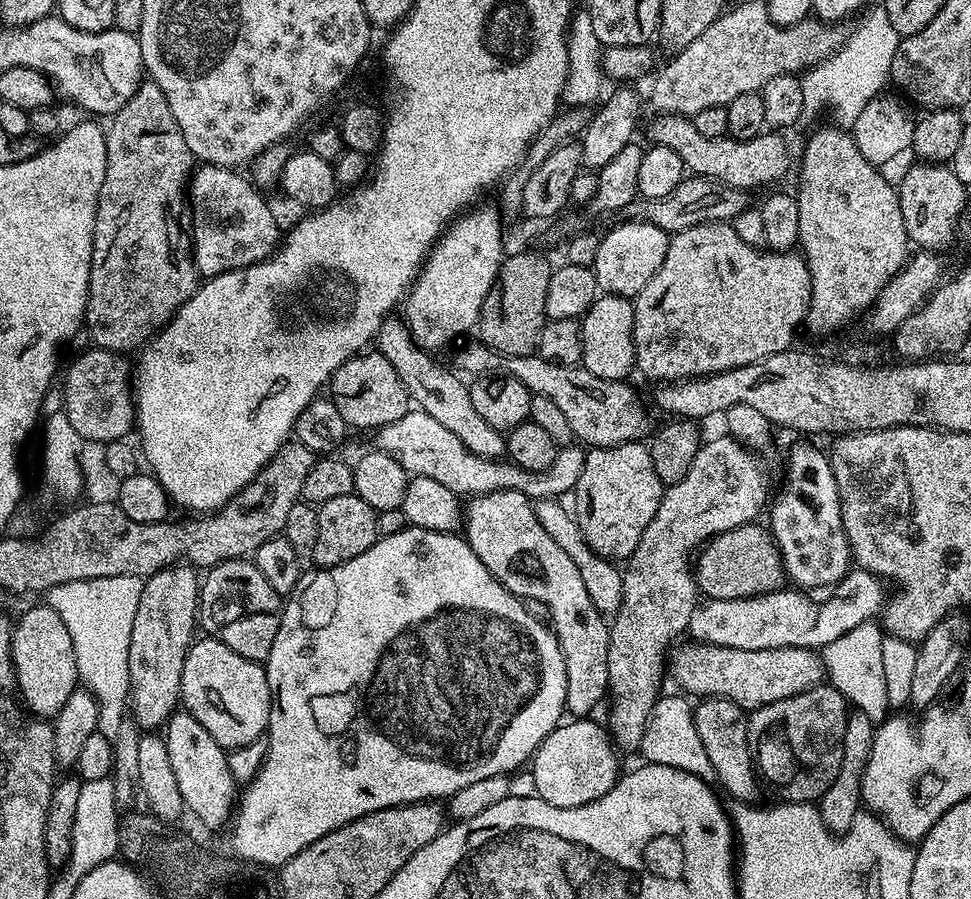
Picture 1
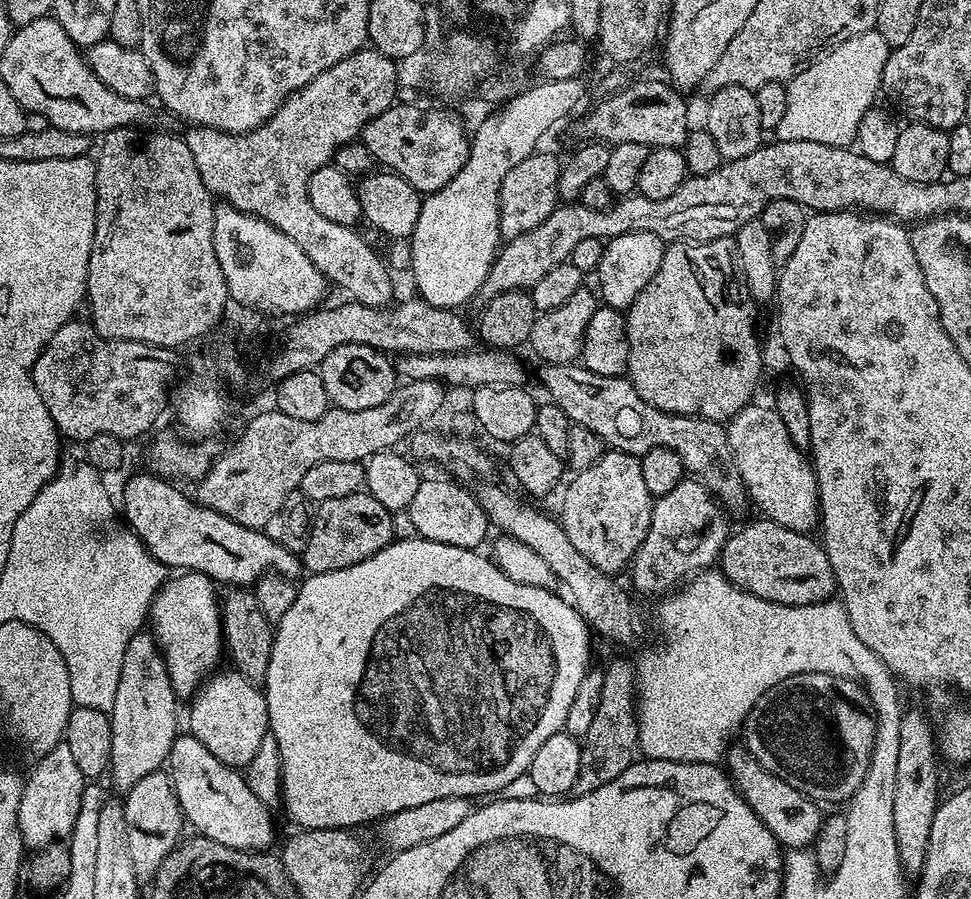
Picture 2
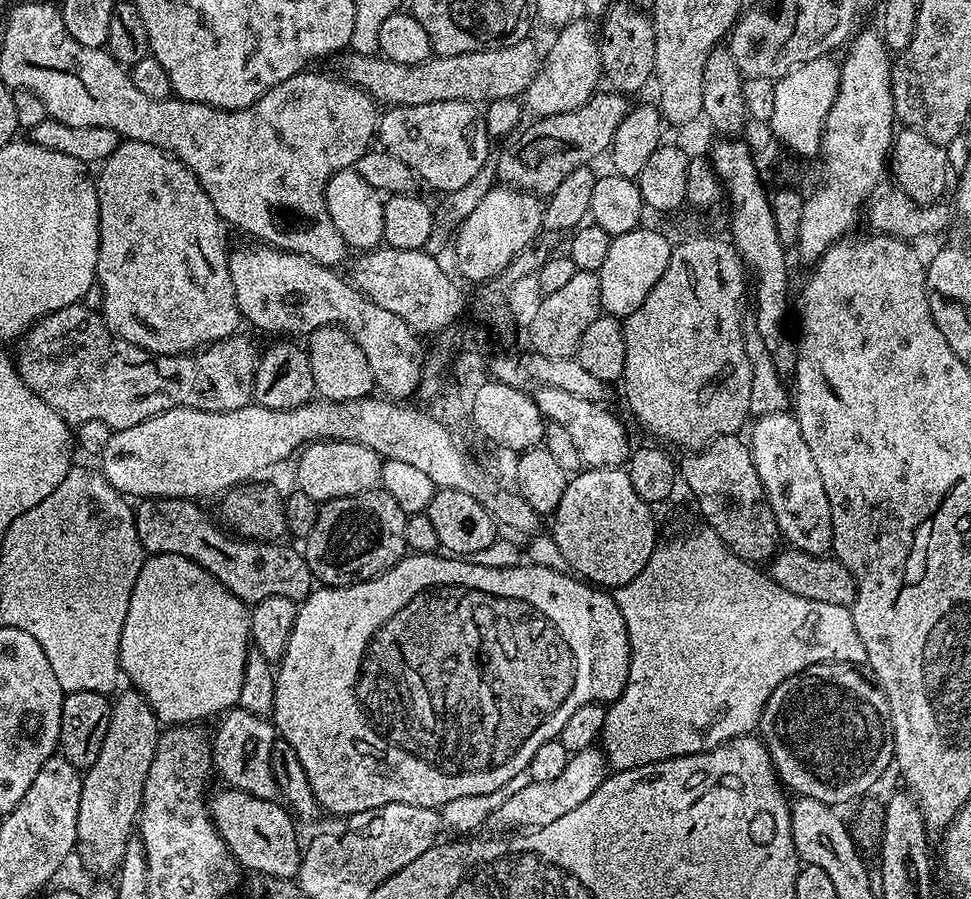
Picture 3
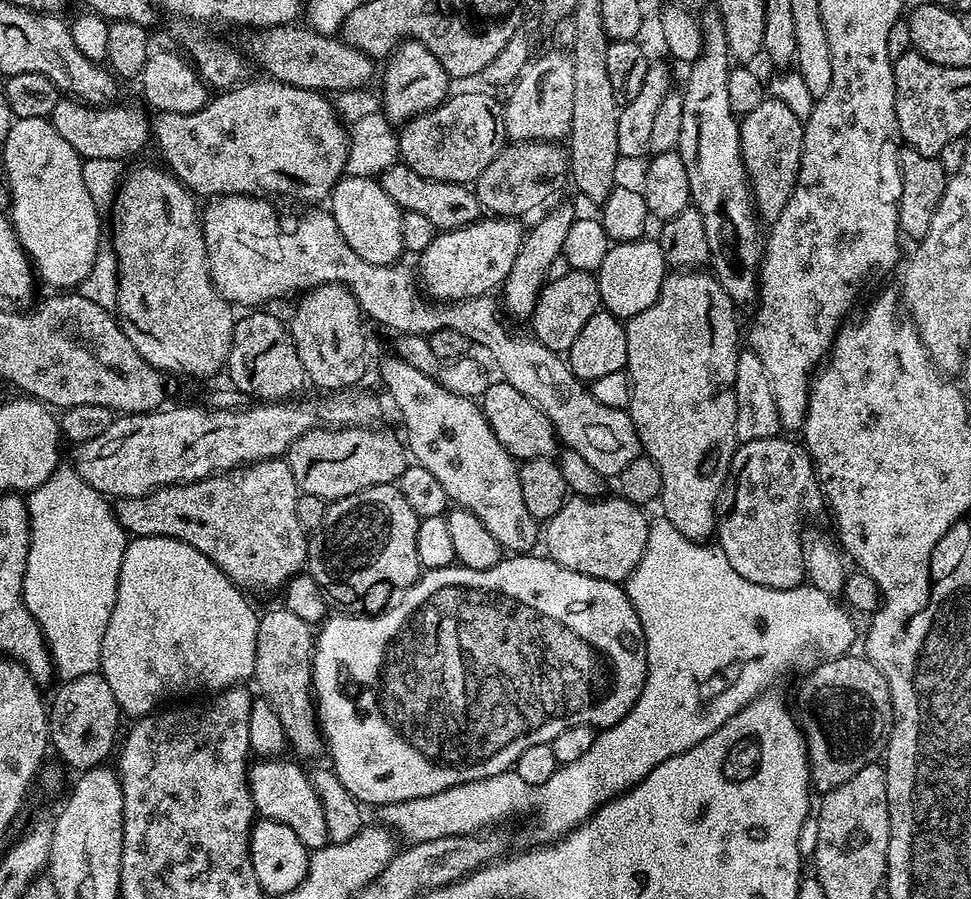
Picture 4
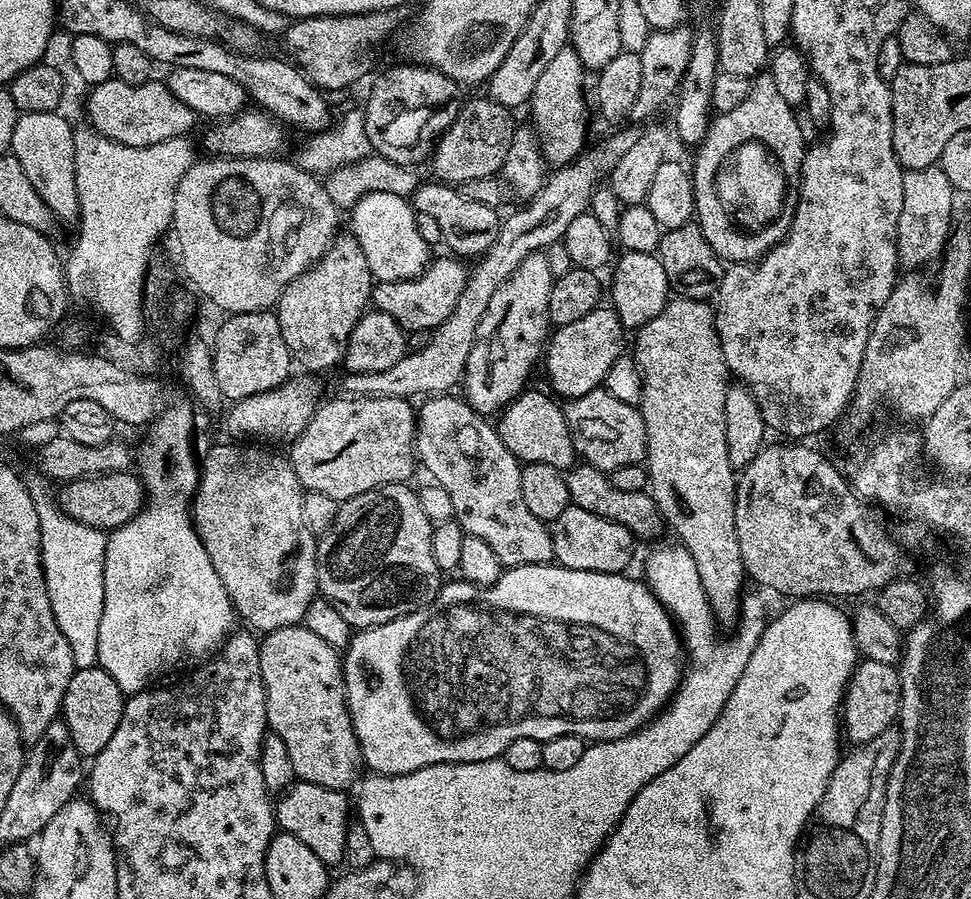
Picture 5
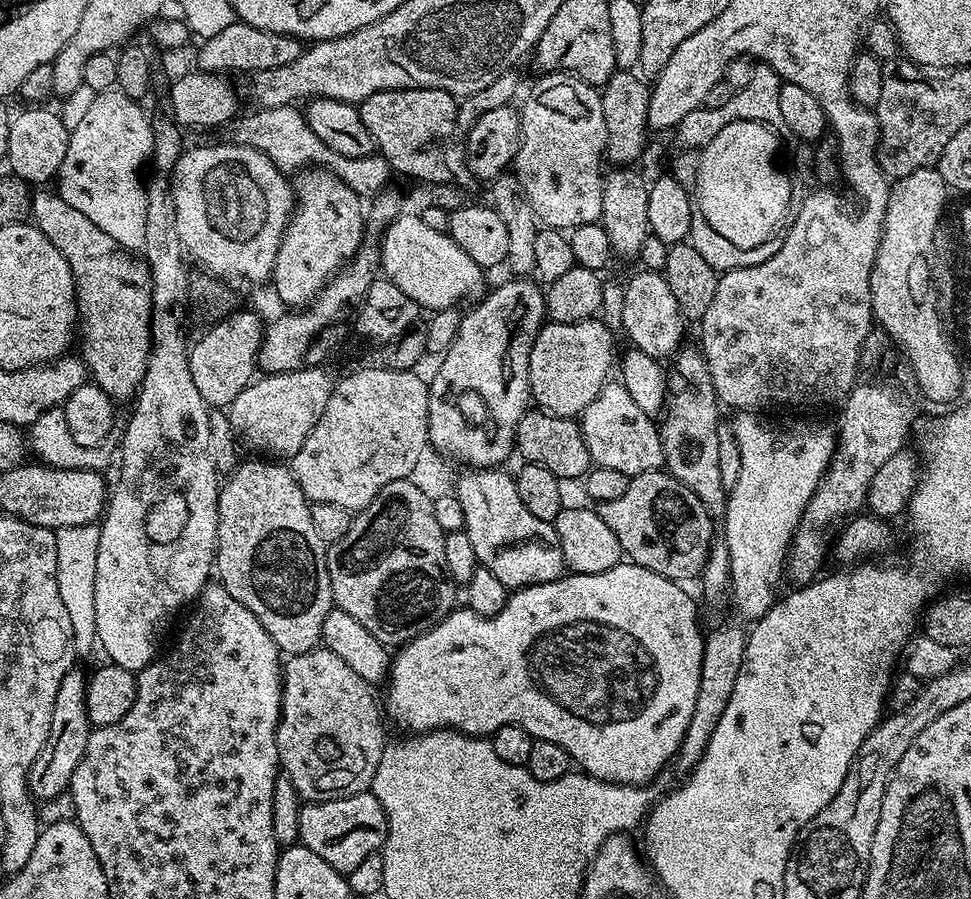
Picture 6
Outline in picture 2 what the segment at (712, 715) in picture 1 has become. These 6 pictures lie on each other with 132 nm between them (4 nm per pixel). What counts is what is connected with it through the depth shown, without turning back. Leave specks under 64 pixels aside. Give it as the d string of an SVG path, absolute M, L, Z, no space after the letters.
M729 747L724 756L724 764L733 784L740 796L758 814L760 821L774 834L774 838L785 849L804 850L813 843L822 821L821 805L811 800L806 794L794 790L790 782L778 778L778 774L770 774L765 767L748 752L745 747Z

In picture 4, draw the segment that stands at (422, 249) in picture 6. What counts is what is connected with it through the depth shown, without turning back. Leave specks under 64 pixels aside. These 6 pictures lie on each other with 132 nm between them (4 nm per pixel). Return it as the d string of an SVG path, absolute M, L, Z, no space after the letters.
M345 175L332 187L330 211L342 238L358 254L371 264L394 264L405 255L402 242L402 218L404 212L382 190L379 179Z

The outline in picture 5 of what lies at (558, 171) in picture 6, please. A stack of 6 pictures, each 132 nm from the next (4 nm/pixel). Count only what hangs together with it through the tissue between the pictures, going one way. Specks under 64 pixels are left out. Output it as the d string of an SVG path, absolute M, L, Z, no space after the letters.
M569 46L558 50L558 54L551 60L550 66L546 66L546 70L542 70L542 75L538 78L538 86L534 86L534 94L530 101L530 109L532 108L530 124L540 141L540 152L549 165L569 164L571 160L576 159L581 152L585 151L586 145L589 143L587 140L590 100L589 97L588 100L584 97L584 75L586 75L584 65L580 63L576 51Z

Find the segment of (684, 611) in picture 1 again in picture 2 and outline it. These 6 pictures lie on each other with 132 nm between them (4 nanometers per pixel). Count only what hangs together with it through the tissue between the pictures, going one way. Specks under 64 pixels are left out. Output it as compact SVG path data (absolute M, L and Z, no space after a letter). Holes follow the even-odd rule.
M695 478L678 482L670 494L659 497L652 505L650 530L646 530L646 538L630 565L631 587L660 598L693 574L711 569L719 561L720 551L730 535L727 519L725 509L705 484ZM612 660L608 668L603 669L603 674L602 702L580 745L580 766L574 789L577 796L590 794L590 790L606 786L606 782L614 782L614 778L629 768L638 756L637 682L633 661Z

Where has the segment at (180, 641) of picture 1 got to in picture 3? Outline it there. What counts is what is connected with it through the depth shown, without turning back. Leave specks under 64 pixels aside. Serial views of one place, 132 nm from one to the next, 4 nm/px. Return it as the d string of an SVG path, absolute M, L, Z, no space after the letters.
M135 690L127 691L114 700L102 750L82 776L74 852L100 878L111 877L119 869L126 846L133 839L146 786L146 774L150 770L150 762L154 760L154 750L162 731L160 721L143 694Z

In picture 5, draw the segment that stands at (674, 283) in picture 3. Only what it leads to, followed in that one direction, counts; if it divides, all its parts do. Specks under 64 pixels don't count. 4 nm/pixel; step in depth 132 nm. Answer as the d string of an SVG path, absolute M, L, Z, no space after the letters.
M689 296L669 299L657 316L635 329L636 365L640 371L642 394L639 410L646 426L648 455L646 467L650 494L660 511L660 519L676 531L675 539L694 558L702 590L717 621L735 621L740 615L746 573L742 550L738 550L736 529L736 482L730 456L726 454L725 401L730 373L716 329L716 314L708 300L691 300Z

